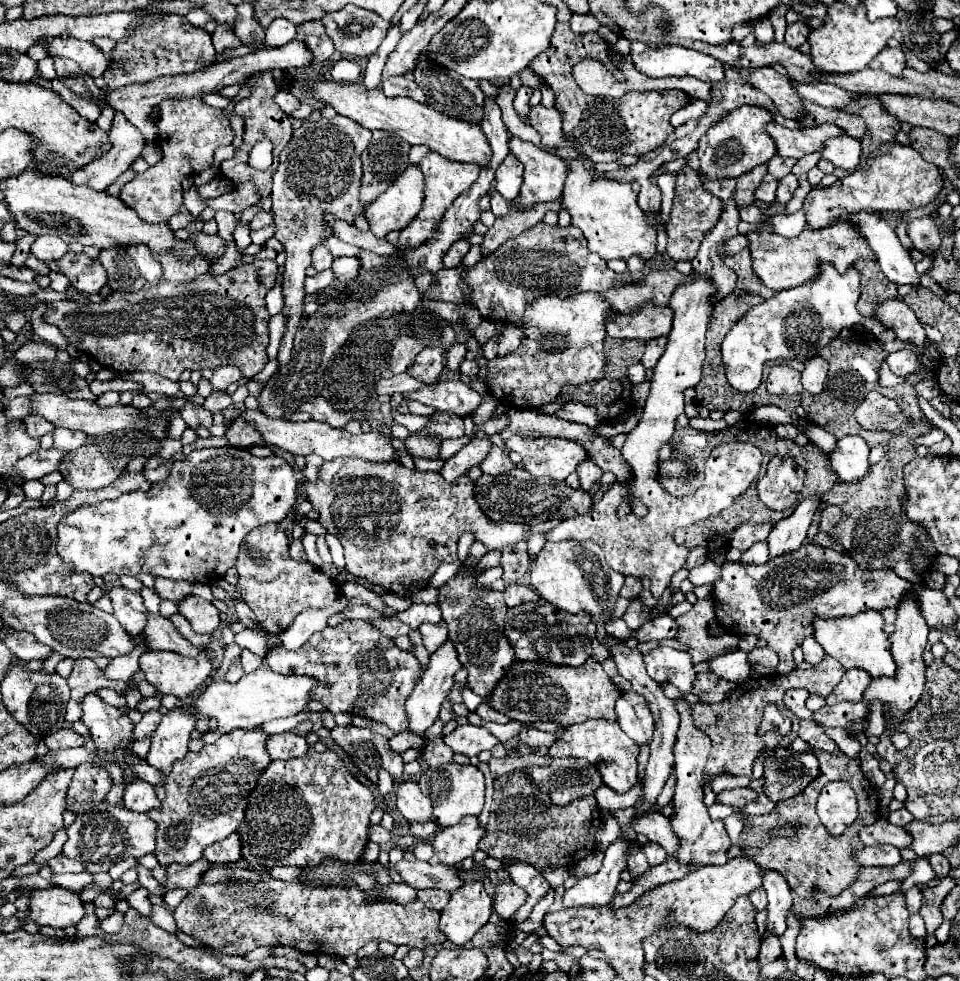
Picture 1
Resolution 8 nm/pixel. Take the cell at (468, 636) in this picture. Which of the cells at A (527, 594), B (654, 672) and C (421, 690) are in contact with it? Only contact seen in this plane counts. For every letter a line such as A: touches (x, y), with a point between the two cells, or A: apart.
A: touches (504, 599)
B: apart
C: touches (457, 652)

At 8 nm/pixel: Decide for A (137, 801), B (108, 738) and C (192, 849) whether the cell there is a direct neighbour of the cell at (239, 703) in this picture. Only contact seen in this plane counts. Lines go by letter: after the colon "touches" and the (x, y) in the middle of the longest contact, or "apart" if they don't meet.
A: apart
B: apart
C: touches (241, 728)

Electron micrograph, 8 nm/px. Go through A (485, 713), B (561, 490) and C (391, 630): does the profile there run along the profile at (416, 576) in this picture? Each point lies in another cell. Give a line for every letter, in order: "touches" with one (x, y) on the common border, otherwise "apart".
A: apart
B: touches (489, 517)
C: apart

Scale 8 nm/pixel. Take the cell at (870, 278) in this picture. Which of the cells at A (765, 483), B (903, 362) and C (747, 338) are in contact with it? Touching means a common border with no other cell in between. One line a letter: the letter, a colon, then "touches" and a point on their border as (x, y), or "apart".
A: apart
B: apart
C: touches (860, 294)

